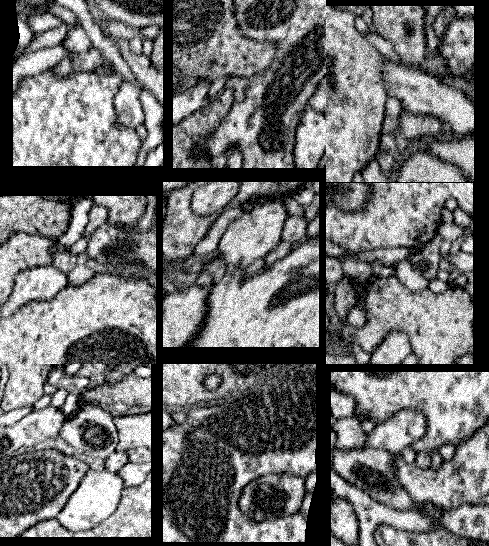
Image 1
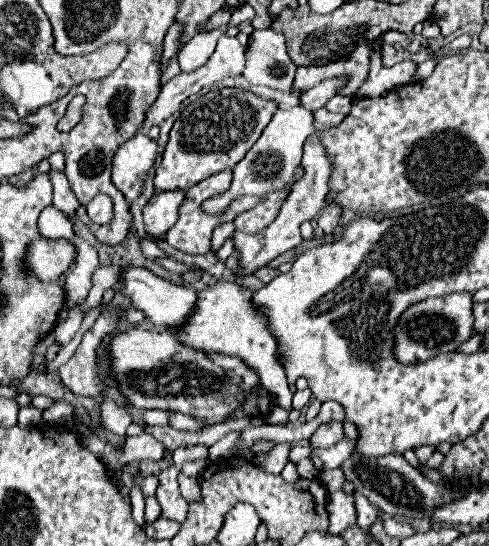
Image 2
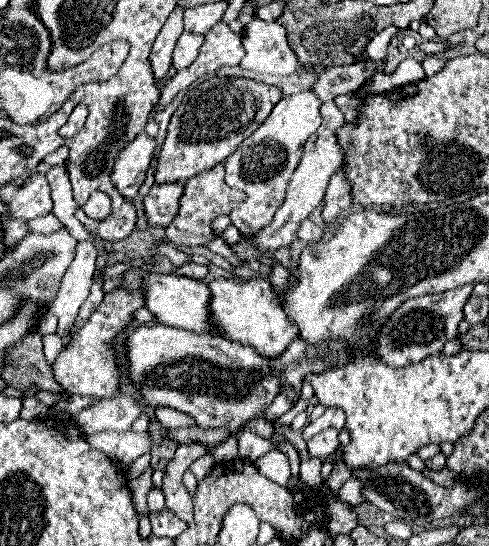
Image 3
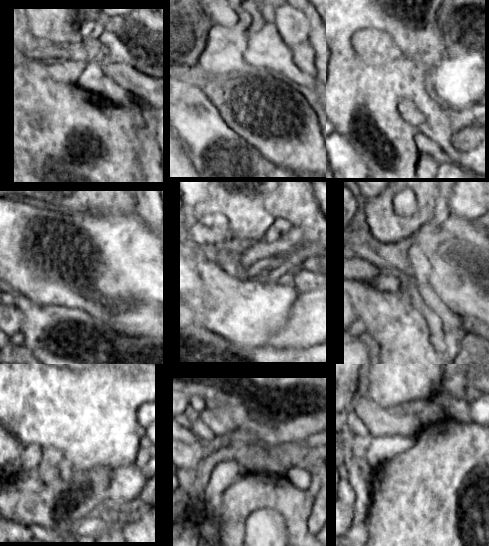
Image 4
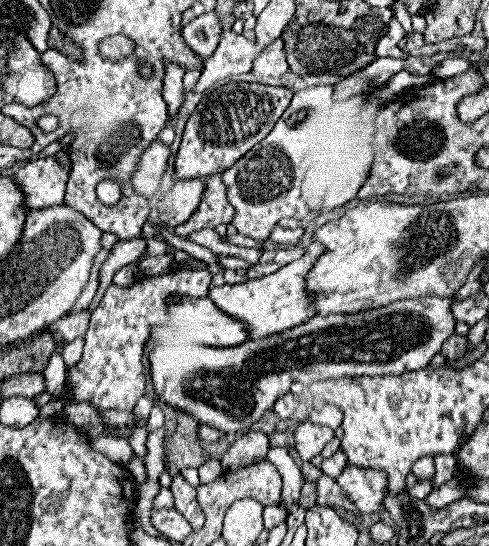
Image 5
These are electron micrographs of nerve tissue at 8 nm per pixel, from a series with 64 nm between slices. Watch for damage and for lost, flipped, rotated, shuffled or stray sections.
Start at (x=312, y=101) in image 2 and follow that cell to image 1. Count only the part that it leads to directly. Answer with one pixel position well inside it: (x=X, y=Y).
(x=114, y=464)

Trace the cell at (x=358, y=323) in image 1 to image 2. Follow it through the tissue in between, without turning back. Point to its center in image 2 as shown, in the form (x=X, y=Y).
(x=190, y=488)

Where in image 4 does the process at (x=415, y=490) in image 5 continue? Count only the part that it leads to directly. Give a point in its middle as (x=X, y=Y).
(x=48, y=471)

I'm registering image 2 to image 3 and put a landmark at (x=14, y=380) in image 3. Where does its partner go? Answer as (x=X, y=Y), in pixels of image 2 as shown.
(x=19, y=381)

